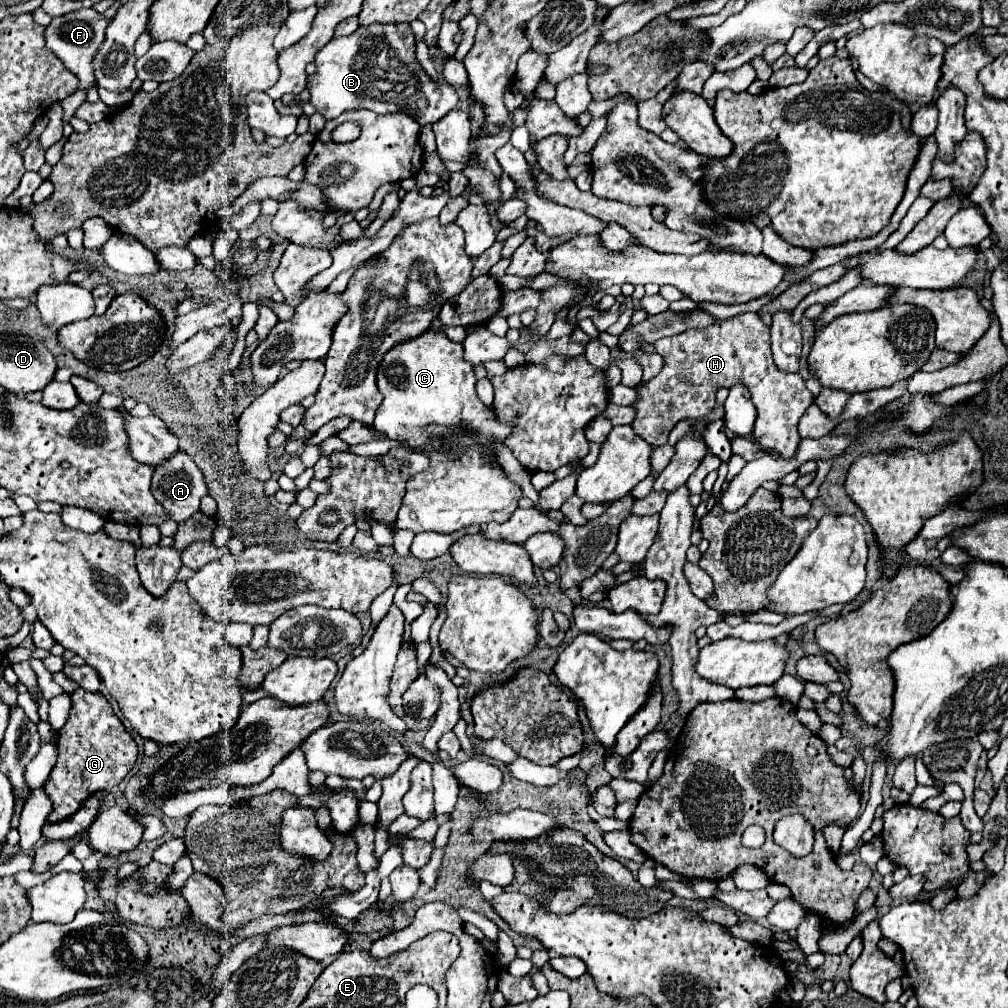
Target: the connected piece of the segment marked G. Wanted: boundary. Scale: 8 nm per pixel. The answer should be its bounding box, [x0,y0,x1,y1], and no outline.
[45,688,137,824]

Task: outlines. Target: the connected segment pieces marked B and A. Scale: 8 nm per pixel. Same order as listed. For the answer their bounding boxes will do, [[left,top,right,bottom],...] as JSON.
[[307,22,459,128],[151,452,207,522]]

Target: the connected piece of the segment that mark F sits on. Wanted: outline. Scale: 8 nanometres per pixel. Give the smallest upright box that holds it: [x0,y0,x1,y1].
[45,8,109,88]

